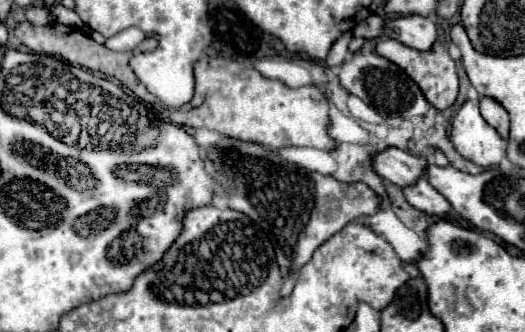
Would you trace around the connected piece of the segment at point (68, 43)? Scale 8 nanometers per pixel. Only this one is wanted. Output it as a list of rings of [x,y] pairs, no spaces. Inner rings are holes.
[[[22,23],[16,27],[16,37],[28,47],[32,49],[34,53],[48,53],[48,55],[58,55],[62,59],[66,59],[68,63],[72,65],[80,65],[80,67],[86,67],[90,71],[98,71],[98,73],[104,73],[108,77],[116,77],[124,87],[128,87],[138,99],[146,101],[146,87],[138,81],[138,77],[132,73],[132,69],[128,67],[128,61],[132,57],[132,51],[124,51],[124,53],[116,53],[116,51],[110,51],[106,49],[104,45],[96,43],[90,35],[82,33],[80,29],[74,29],[74,27],[66,27],[66,25],[60,25],[60,23],[50,23],[50,25],[44,25],[44,27],[34,27],[32,23]]]

